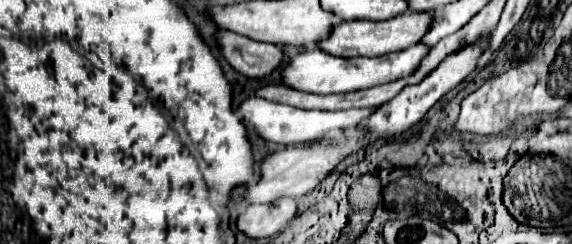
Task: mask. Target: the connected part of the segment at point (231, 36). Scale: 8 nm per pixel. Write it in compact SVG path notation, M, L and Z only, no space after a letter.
M218 31L216 43L224 59L246 77L266 77L282 61L282 51L276 45L260 43L232 31Z

